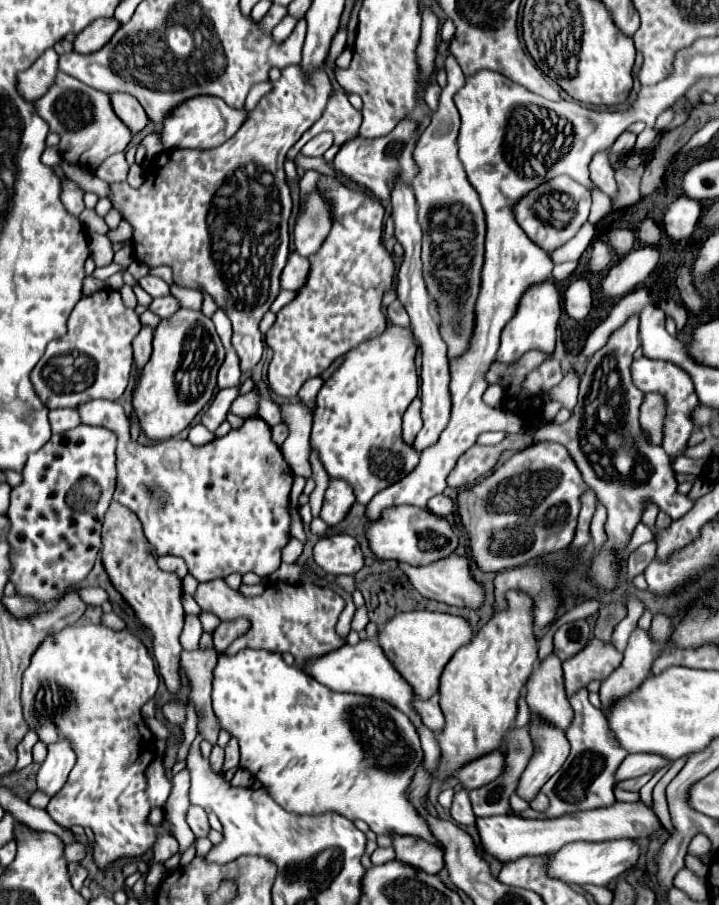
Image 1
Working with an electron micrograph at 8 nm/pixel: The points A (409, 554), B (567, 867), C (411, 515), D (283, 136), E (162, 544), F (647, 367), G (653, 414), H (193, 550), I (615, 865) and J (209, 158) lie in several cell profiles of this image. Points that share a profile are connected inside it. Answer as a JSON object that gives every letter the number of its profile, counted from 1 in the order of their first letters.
{"A":1,"B":2,"C":1,"D":3,"E":4,"F":5,"G":6,"H":4,"I":2,"J":3}

